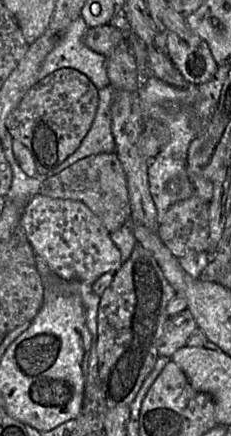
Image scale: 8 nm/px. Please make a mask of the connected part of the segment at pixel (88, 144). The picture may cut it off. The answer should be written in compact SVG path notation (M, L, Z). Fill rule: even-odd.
M111 85L98 90L98 107L92 125L77 150L52 171L56 174L85 157L99 153L114 153L115 141L111 127L111 107L114 89Z

